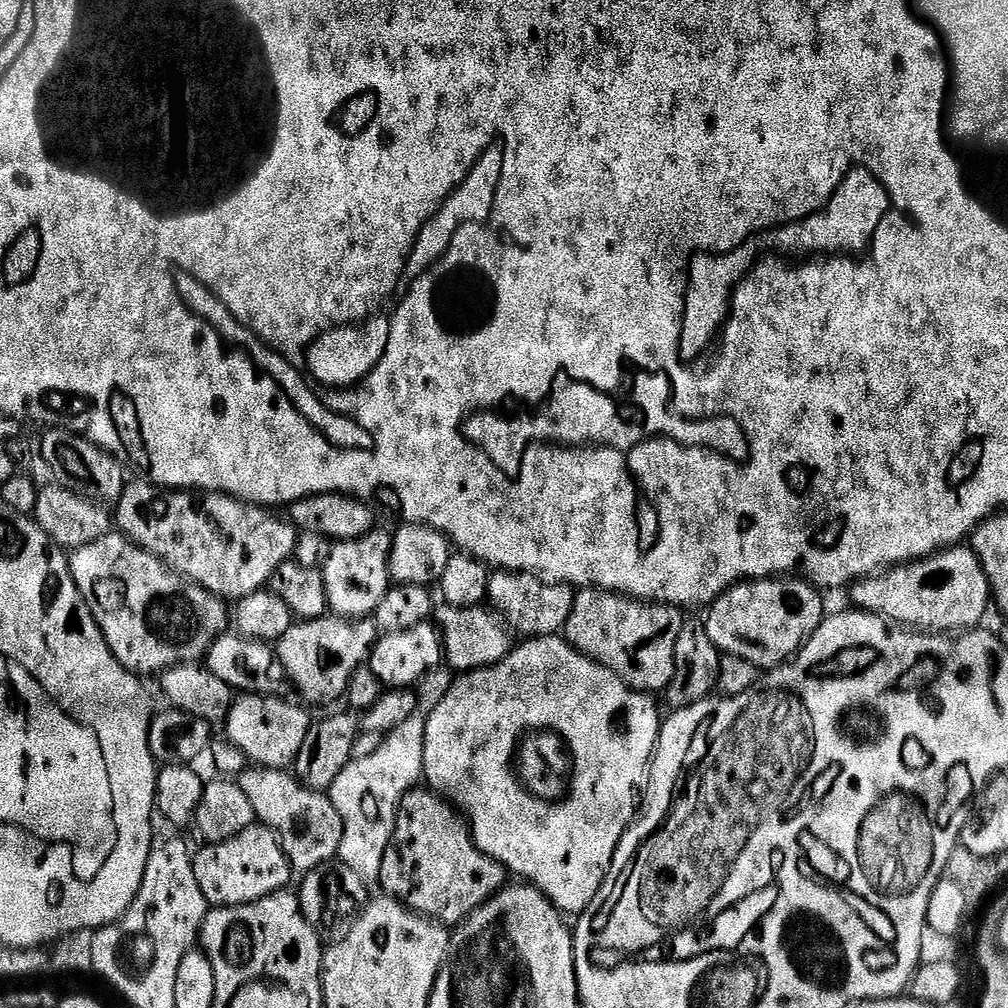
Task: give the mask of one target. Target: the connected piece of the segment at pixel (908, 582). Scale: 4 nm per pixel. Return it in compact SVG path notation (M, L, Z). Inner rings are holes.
M957 546L955 548L946 548L944 549L943 552L937 552L933 555L924 557L923 560L914 560L907 564L902 564L899 566L892 566L892 567L889 567L887 570L881 571L879 574L866 576L864 577L864 579L857 580L855 584L851 585L850 593L851 592L852 592L852 600L854 603L856 603L853 605L855 605L855 607L859 609L859 611L872 612L875 616L883 616L885 620L891 622L893 625L896 625L896 626L903 626L909 630L927 630L929 633L932 633L932 634L960 634L960 633L963 633L965 630L972 630L972 629L975 629L977 626L983 625L980 623L983 622L984 615L986 615L988 612L988 604L990 608L990 601L992 600L992 587L989 586L988 584L988 579L986 578L986 574L984 573L984 567L982 566L982 562L980 561L979 556L977 556L976 553L972 551L971 547L968 547L968 546Z

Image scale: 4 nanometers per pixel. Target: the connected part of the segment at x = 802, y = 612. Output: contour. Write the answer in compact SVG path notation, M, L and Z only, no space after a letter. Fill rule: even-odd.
M803 578L745 580L721 594L707 609L710 642L721 653L746 658L756 668L771 670L791 660L826 618L820 596L821 589Z

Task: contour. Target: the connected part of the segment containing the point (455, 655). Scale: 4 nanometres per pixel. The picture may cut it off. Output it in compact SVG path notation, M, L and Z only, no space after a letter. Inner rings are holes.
M440 606L435 609L434 620L444 641L444 660L446 664L449 664L447 667L449 669L457 668L457 673L463 674L474 672L478 668L490 668L500 660L507 658L508 653L514 647L513 633L510 631L509 625L495 611L489 610L487 607L450 608Z

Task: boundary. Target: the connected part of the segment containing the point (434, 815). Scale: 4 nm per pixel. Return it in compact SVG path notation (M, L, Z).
M417 786L406 793L398 806L394 834L382 860L382 870L378 877L378 884L384 887L381 889L387 895L407 906L411 912L427 916L429 920L438 920L445 926L456 926L505 887L504 876L506 877L504 865L486 855L476 845L469 825L449 801L424 786Z

